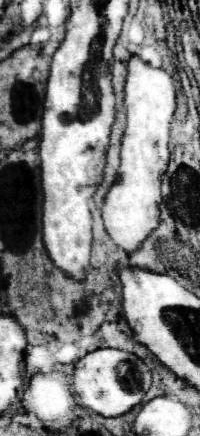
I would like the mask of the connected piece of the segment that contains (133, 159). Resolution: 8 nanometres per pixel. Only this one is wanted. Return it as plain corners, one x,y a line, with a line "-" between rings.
132,55
128,59
128,77
124,85
126,129
120,147
118,179
108,189
102,205
102,221
112,241
124,251
136,251
140,243
156,229
160,217
160,183
166,173
170,151
170,123
176,109
176,89
164,69
156,69

